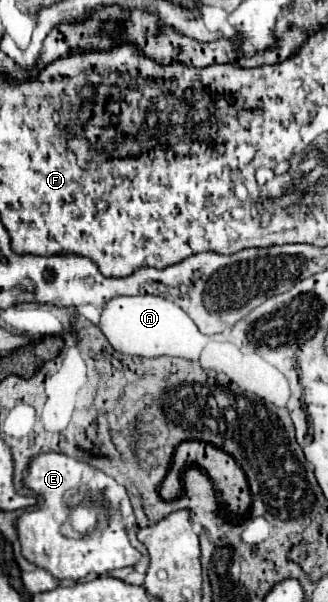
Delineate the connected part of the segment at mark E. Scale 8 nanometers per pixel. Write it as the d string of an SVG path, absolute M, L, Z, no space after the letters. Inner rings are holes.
M52 452L52 454L40 454L28 470L28 476L24 478L24 484L34 490L40 498L42 504L36 510L24 512L16 526L18 526L18 536L22 544L22 554L26 560L32 564L48 570L56 578L64 580L82 580L88 574L106 574L108 570L114 568L124 568L124 566L134 566L140 560L140 552L130 544L126 528L134 526L134 512L128 500L128 494L124 486L120 486L114 478L104 474L98 468L92 468L86 462L78 462L74 458L68 458L64 454ZM98 488L98 492L104 494L104 498L114 504L114 520L98 532L92 534L78 534L68 530L66 520L70 514L70 498L82 490Z

